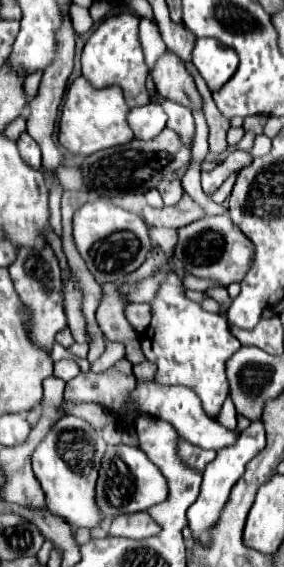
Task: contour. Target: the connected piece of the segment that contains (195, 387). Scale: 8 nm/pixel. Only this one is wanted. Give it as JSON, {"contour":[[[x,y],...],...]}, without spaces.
{"contour":[[[169,265],[159,267],[155,275],[159,273],[165,273],[165,279],[157,297],[149,303],[153,319],[149,329],[143,333],[143,341],[149,343],[149,349],[143,351],[145,359],[157,365],[155,383],[189,387],[201,399],[203,409],[215,417],[227,399],[225,361],[241,347],[241,343],[231,335],[223,317],[203,311],[199,303],[193,303],[183,295],[185,289],[181,287],[181,279],[169,269]]]}

